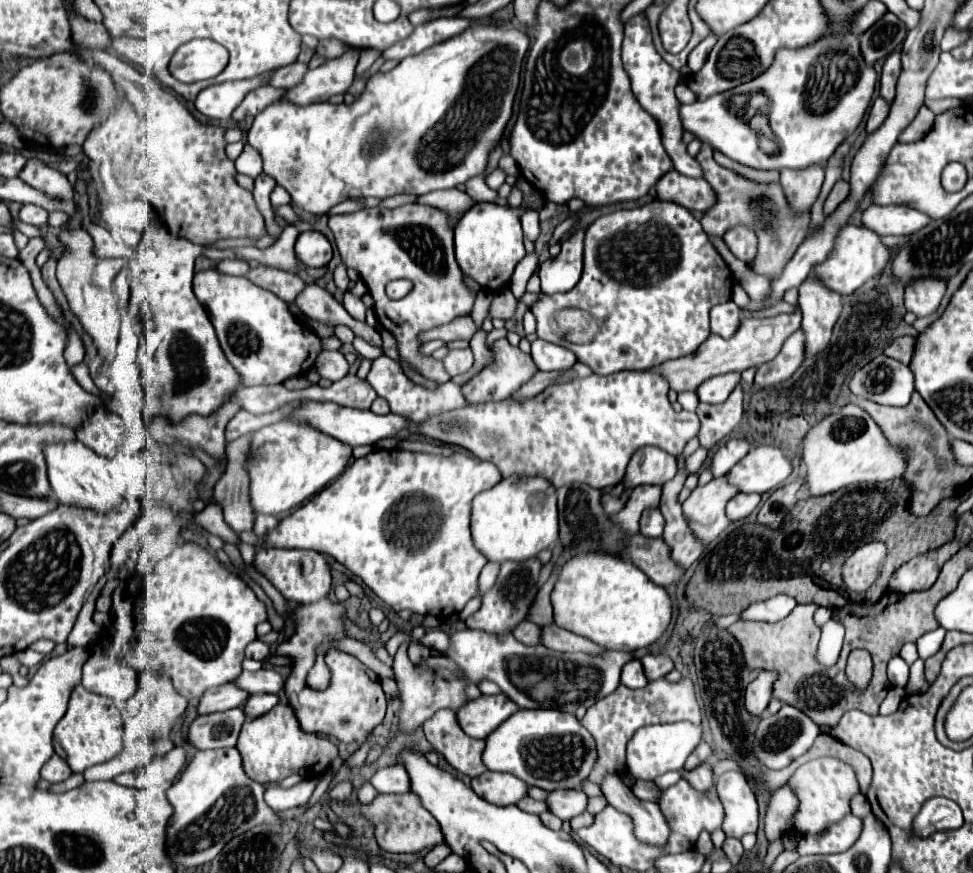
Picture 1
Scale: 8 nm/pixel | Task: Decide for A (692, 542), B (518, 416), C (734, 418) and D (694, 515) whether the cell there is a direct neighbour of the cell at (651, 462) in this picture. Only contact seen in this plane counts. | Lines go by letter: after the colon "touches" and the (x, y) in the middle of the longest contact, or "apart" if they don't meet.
A: touches (675, 474)
B: touches (642, 448)
C: apart
D: apart

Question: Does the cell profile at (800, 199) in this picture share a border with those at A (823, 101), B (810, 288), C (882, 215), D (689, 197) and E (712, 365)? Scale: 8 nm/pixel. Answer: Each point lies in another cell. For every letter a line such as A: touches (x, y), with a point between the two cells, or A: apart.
A: touches (802, 169)
B: apart
C: apart
D: apart
E: apart

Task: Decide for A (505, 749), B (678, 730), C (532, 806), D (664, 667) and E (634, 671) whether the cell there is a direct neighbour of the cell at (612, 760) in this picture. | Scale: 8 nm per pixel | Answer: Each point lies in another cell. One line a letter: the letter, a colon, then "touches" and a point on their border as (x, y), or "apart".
A: touches (595, 746)
B: touches (655, 724)
C: apart
D: touches (657, 678)
E: touches (634, 688)

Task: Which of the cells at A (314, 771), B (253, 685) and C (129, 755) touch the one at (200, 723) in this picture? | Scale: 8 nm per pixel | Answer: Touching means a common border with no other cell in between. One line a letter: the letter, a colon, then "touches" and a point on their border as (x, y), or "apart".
A: touches (240, 731)
B: apart
C: apart

